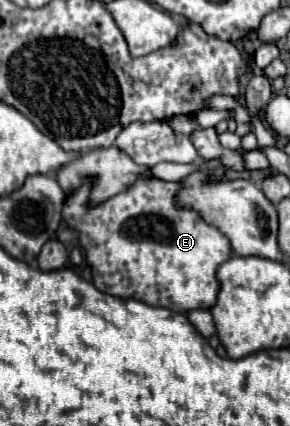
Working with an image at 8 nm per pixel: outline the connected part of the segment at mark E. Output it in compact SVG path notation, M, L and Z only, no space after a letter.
M86 177L84 183L66 197L62 205L62 219L68 227L80 233L80 247L86 253L86 263L92 269L96 289L120 299L136 299L148 305L166 307L176 313L214 307L220 293L218 267L232 257L232 247L228 237L224 237L224 233L220 233L216 227L208 225L200 213L176 203L182 183L140 177L134 181L134 185L98 205L90 203L92 183L94 181Z

